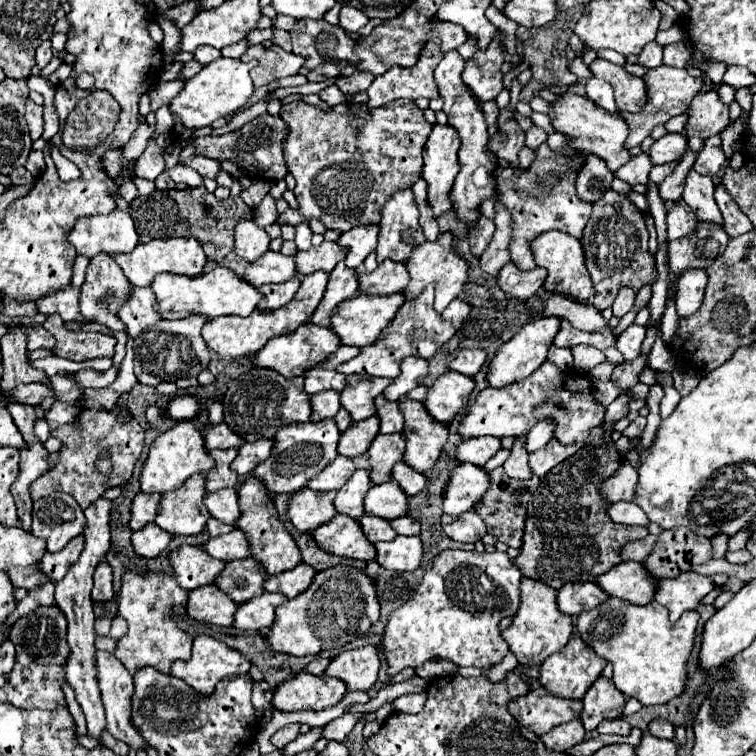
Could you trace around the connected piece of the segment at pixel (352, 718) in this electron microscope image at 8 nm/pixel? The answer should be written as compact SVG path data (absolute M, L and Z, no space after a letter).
M345 714L339 716L335 720L331 720L329 724L323 726L323 738L325 740L345 740L345 736L353 730L355 722L361 718L361 714Z

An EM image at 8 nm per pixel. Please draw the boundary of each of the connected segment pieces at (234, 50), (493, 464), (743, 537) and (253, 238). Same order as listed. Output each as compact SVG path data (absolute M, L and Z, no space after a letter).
M247 39L241 40L241 42L232 44L231 46L225 46L220 51L223 57L227 58L240 58L243 53L249 48Z
M502 448L497 452L495 456L487 461L487 463L483 466L487 472L491 472L497 467L501 467L507 458L510 456L511 450Z
M739 530L735 536L729 538L729 548L727 552L737 552L746 548L747 541L749 540L749 530Z
M241 220L235 228L235 250L241 258L253 262L269 250L269 234L255 220Z

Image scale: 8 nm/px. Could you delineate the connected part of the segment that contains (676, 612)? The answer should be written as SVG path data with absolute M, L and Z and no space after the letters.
M683 572L675 578L659 580L655 600L669 610L669 620L675 622L685 610L695 610L699 602L713 590L713 580L695 572Z

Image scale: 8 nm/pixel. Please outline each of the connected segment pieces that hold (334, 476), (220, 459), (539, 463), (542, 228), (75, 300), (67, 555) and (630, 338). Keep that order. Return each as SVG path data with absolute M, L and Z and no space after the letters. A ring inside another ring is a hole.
M337 456L319 476L315 476L315 480L311 480L311 484L307 484L311 490L339 490L343 488L343 484L347 484L347 480L351 478L351 474L355 472L355 464L351 458L347 456Z
M235 448L229 450L211 450L209 456L215 460L215 468L207 472L207 492L217 492L223 488L237 488L239 474L231 470L231 462L237 456Z
M551 438L549 444L537 452L529 454L529 466L535 474L545 476L553 466L557 466L559 462L563 462L569 454L573 454L577 450L576 445L565 445L559 443L559 440Z
M541 144L535 150L535 154L537 154L537 160L527 170L521 170L521 168L497 168L495 170L497 196L509 208L509 212L515 220L515 232L513 232L513 242L511 242L511 262L515 262L519 266L519 270L537 268L537 264L533 260L533 252L531 252L531 242L539 234L543 234L547 230L561 230L561 232L573 234L575 238L581 238L583 228L591 216L591 204L583 202L575 192L575 178L577 178L579 168L575 168L575 164L569 164L569 160L565 156L561 158L547 144ZM547 174L559 176L555 186L551 188L551 192L543 192L543 190L539 190L539 186L535 186L531 190L527 188L527 184L537 184L537 180Z
M67 286L59 292L47 294L43 298L35 300L35 306L39 308L39 312L47 314L59 314L65 322L69 320L77 320L77 322L85 322L83 316L79 314L79 290L73 286Z
M79 534L73 540L69 540L69 544L61 552L55 554L47 552L39 566L43 566L43 572L47 572L47 576L51 576L53 582L59 582L67 574L67 568L71 568L75 560L79 560L79 554L83 552L83 544L85 544L85 536Z
M631 324L617 338L617 350L625 356L625 360L635 360L635 356L639 356L639 348L641 348L641 342L643 342L643 332L645 332L645 326Z

